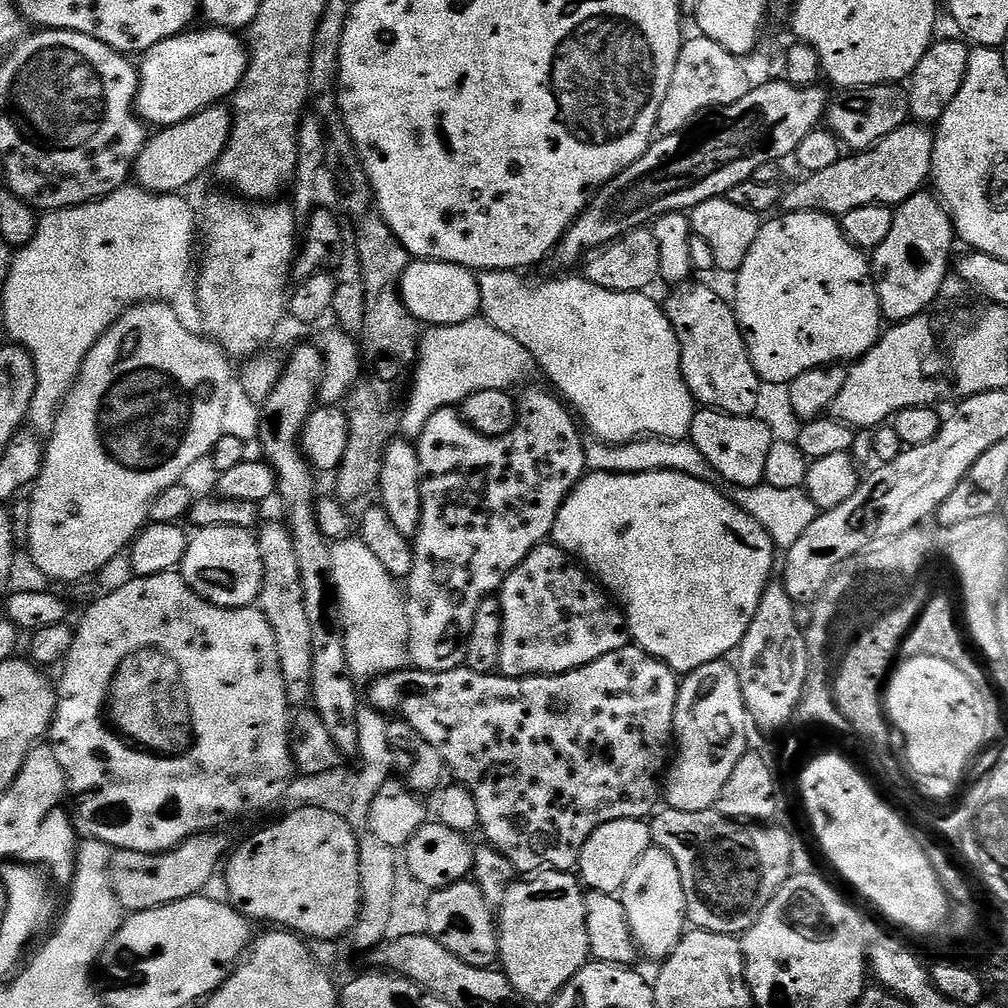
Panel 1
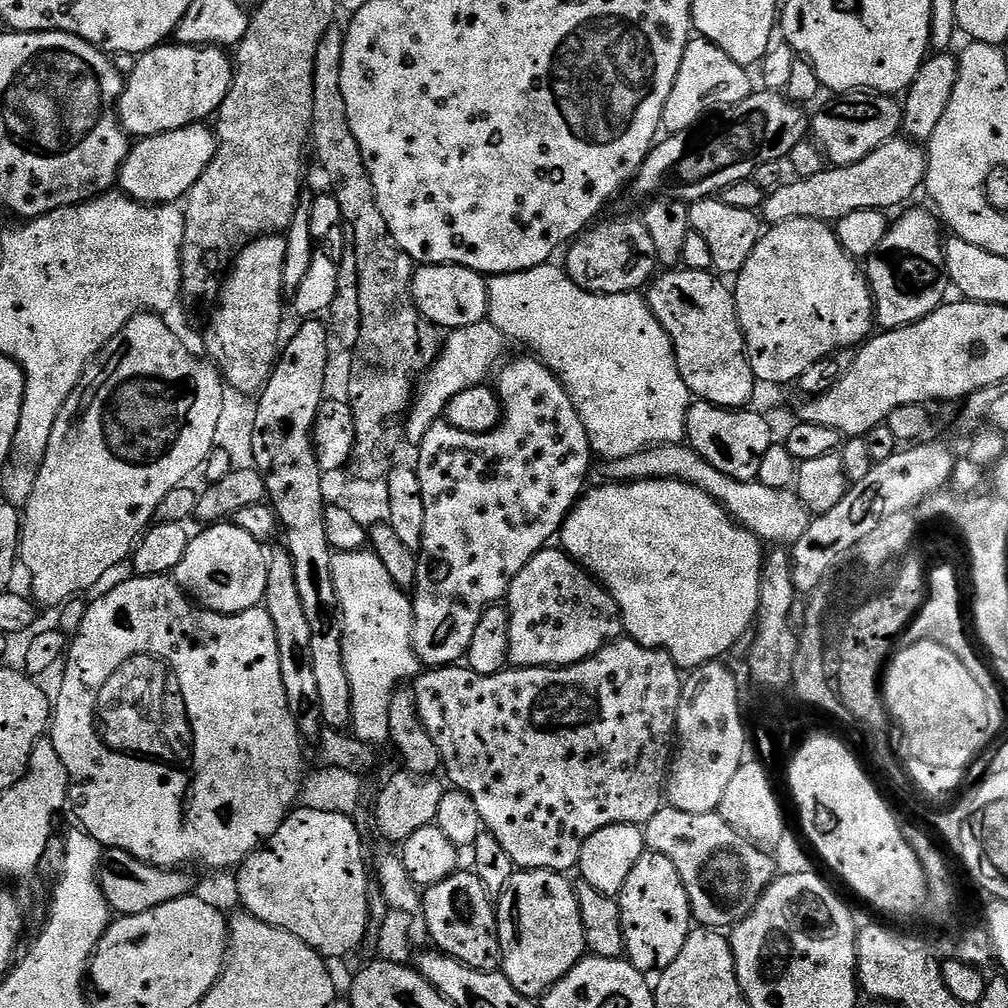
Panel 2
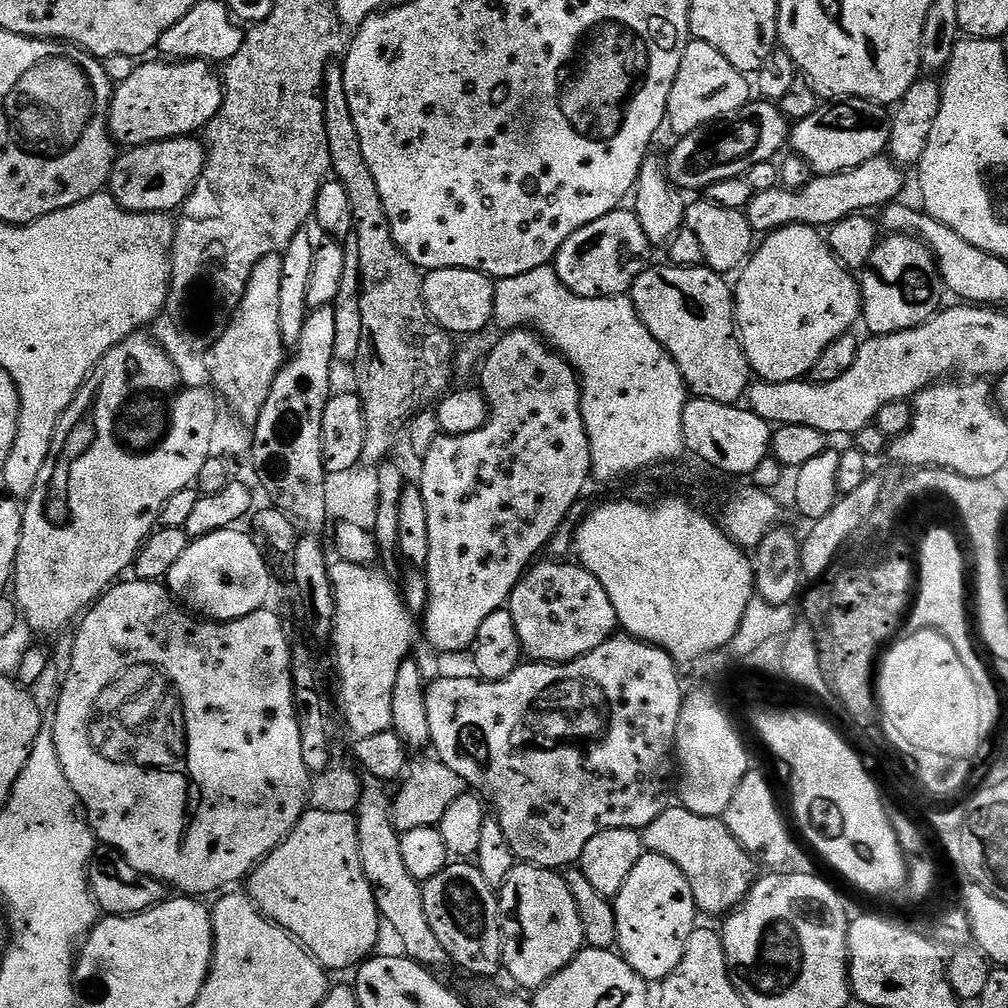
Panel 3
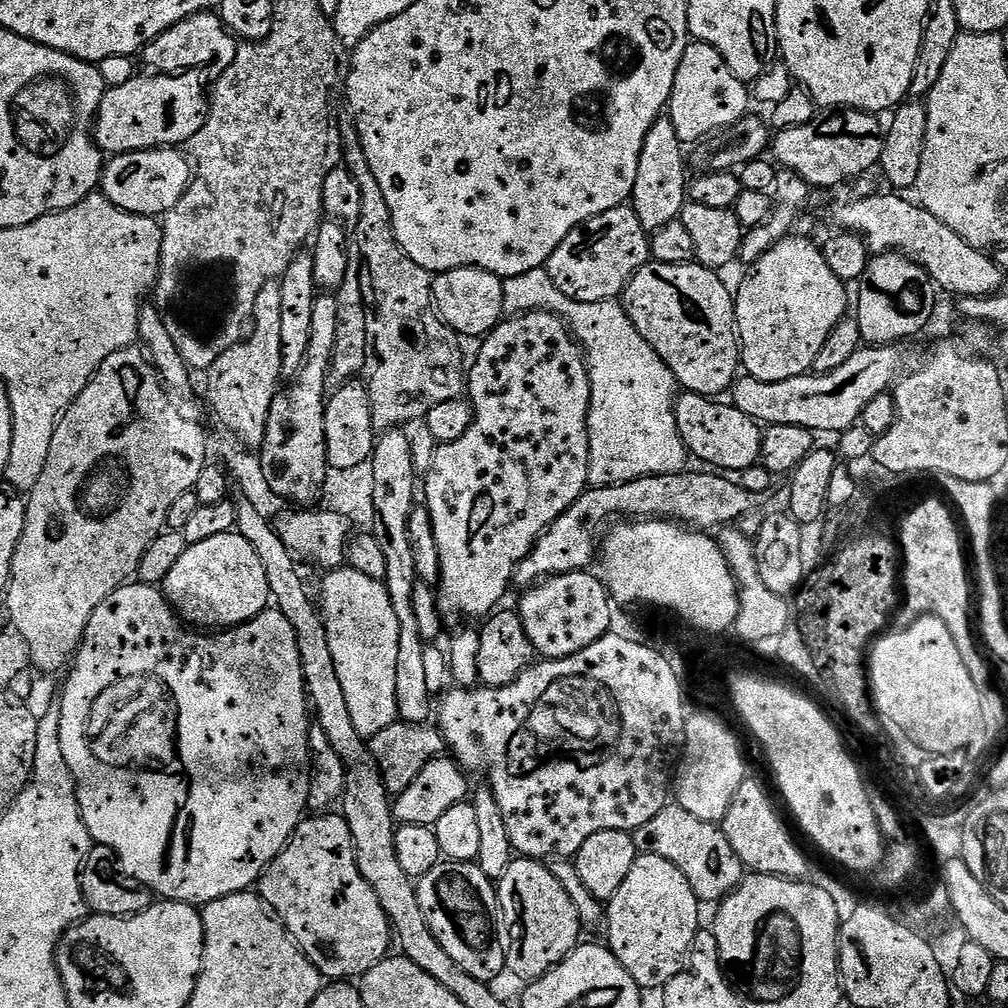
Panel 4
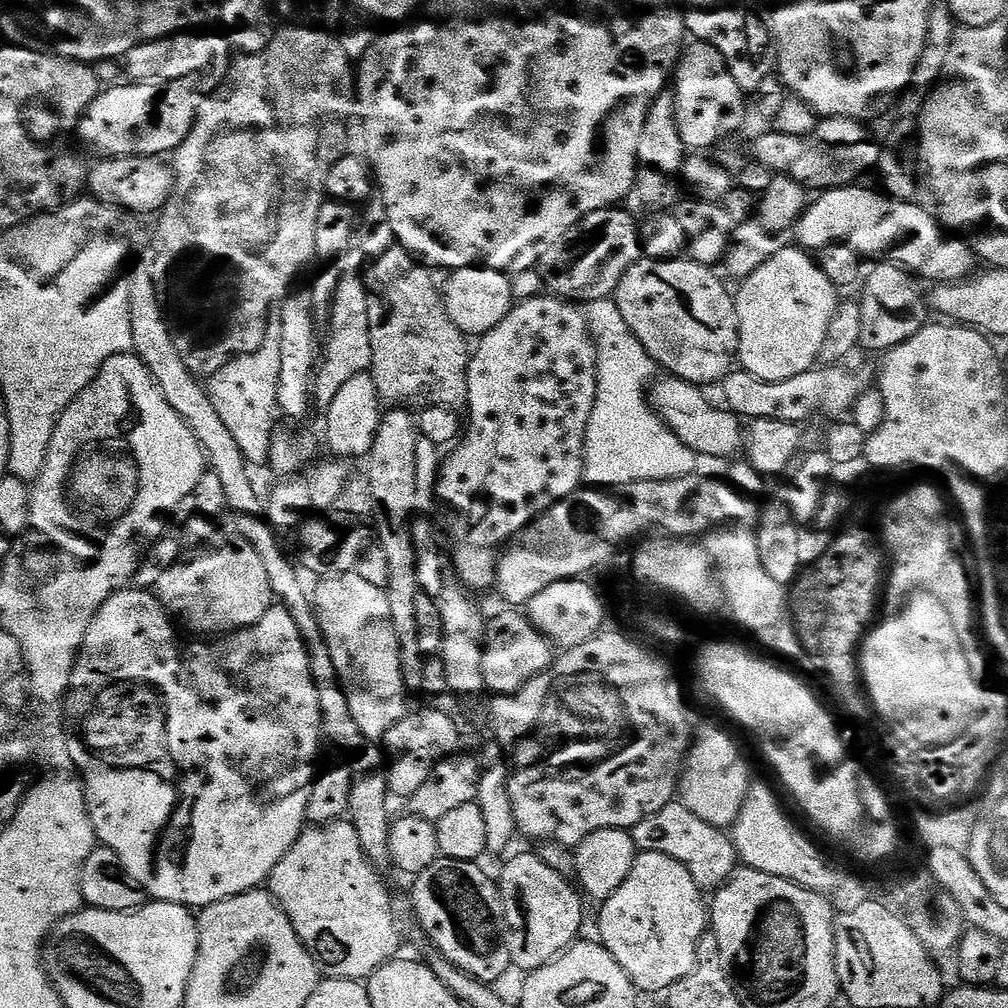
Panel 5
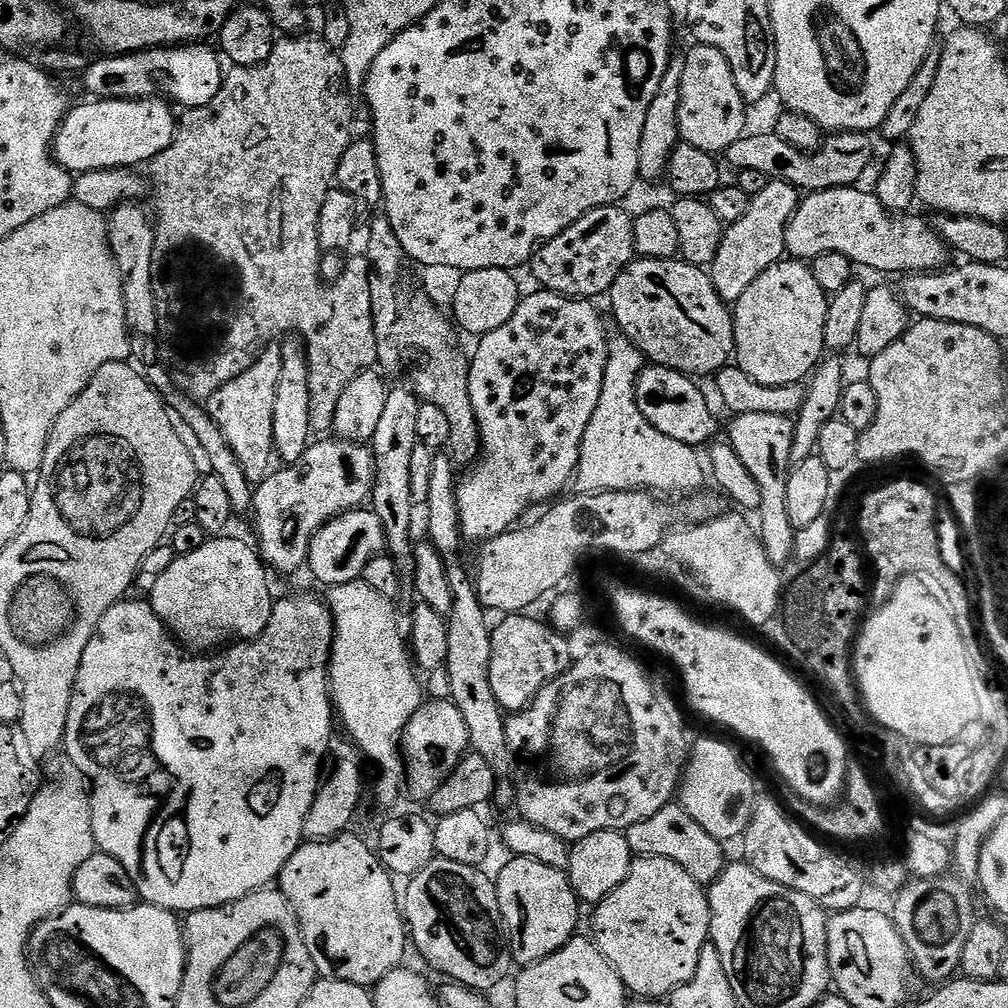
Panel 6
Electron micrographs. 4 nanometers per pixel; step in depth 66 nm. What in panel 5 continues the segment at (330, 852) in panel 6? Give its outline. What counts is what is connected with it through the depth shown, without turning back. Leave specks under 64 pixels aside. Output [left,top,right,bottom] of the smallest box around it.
[267,819,400,982]

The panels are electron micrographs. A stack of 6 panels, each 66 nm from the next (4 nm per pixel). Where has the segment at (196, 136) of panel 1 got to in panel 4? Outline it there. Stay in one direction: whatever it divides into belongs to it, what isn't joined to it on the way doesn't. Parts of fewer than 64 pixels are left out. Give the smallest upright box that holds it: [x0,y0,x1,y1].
[101,148,191,218]

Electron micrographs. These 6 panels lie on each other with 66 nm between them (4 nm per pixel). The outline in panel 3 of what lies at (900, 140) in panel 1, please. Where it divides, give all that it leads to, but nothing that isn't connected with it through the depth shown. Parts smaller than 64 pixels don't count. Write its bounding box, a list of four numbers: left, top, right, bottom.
[746,154,904,234]

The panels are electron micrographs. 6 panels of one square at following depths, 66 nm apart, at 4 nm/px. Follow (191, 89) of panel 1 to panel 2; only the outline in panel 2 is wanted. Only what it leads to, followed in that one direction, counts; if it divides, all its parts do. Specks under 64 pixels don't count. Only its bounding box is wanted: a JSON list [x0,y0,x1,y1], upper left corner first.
[118,42,234,138]

